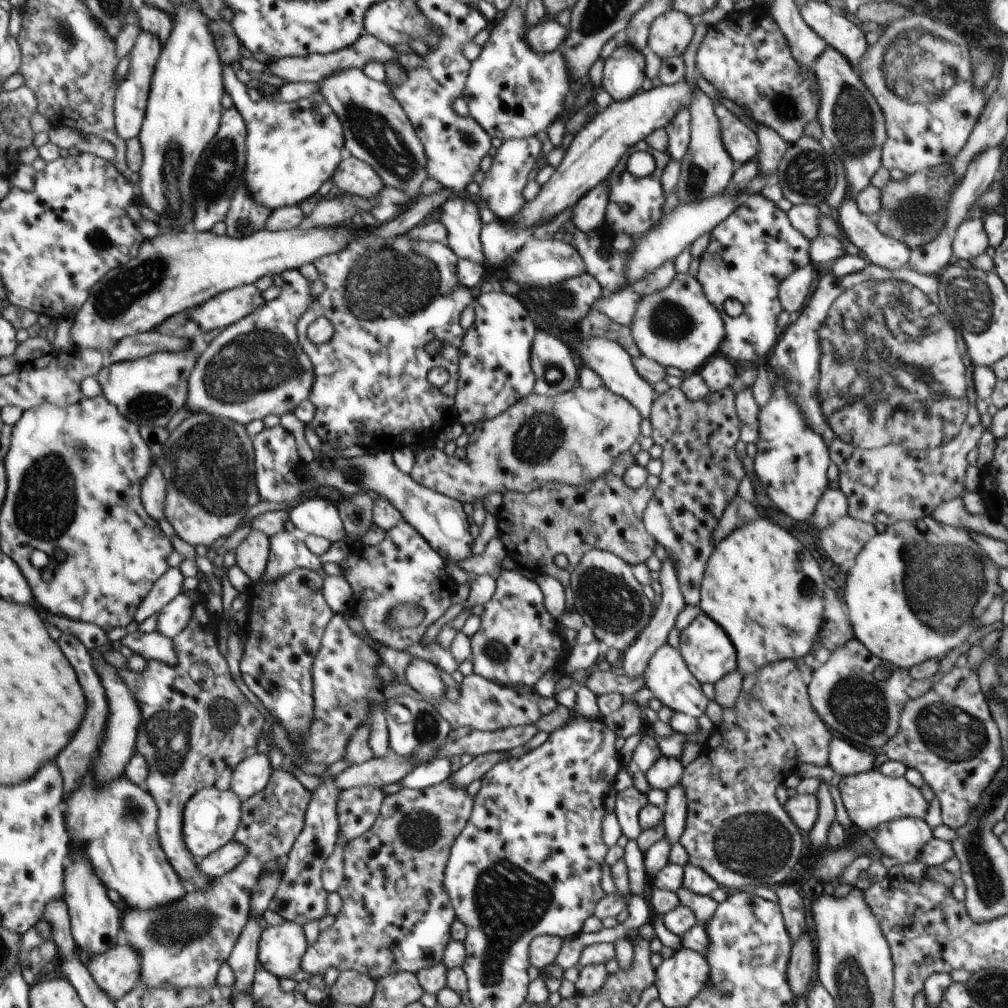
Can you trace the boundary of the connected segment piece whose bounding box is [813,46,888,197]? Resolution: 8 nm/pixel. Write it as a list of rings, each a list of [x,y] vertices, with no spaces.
[[[827,46],[813,64],[819,86],[818,122],[824,132],[824,143],[834,148],[834,154],[842,160],[846,180],[846,197],[856,197],[860,190],[870,185],[872,176],[882,166],[881,152],[886,142],[884,114],[868,87],[845,56]]]

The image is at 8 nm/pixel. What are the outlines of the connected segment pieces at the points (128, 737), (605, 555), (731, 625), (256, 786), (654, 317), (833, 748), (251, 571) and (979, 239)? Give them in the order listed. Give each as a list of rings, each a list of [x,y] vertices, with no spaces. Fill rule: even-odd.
[[[108,662],[101,663],[97,670],[100,682],[106,690],[106,698],[110,702],[110,716],[108,716],[108,726],[106,726],[106,740],[100,746],[100,752],[104,752],[104,760],[100,760],[100,764],[94,766],[94,772],[100,772],[100,782],[108,782],[112,778],[122,776],[124,766],[128,766],[128,760],[134,754],[136,728],[142,726],[143,716],[131,690],[118,676],[118,670],[114,666],[110,666]]]
[[[592,549],[586,552],[571,572],[574,606],[585,626],[609,648],[624,652],[650,622],[655,605],[644,595],[632,567],[610,551]]]
[[[762,514],[758,520],[736,528],[730,536],[721,540],[706,564],[699,606],[702,613],[710,616],[728,634],[736,648],[737,669],[742,676],[754,674],[772,662],[802,658],[819,643],[826,583],[814,556],[790,533]]]
[[[265,750],[249,756],[235,768],[230,790],[242,800],[250,798],[268,784],[272,771],[272,764]]]
[[[689,272],[676,273],[670,286],[642,297],[630,327],[642,355],[686,374],[699,371],[711,356],[719,352],[720,343],[725,338],[720,311],[708,302],[700,282]]]
[[[840,737],[830,740],[828,753],[828,765],[834,770],[835,774],[842,777],[856,776],[862,772],[876,769],[876,753],[862,751]]]
[[[252,530],[235,550],[236,565],[250,578],[252,585],[258,582],[266,570],[270,552],[270,538],[262,530]]]
[[[977,218],[965,219],[957,228],[952,250],[955,260],[972,260],[984,254],[989,246],[988,236],[983,227],[983,221]]]

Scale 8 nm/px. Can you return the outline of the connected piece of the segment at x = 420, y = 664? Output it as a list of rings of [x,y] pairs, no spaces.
[[[413,658],[405,669],[405,682],[412,686],[422,698],[434,700],[445,696],[444,681],[440,676],[440,670],[435,664],[422,658]]]

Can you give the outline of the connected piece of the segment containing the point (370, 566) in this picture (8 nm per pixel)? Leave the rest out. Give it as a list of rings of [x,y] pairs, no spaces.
[[[400,521],[386,531],[386,538],[376,546],[362,546],[359,538],[350,543],[346,560],[338,563],[345,579],[350,583],[354,599],[354,611],[361,617],[368,635],[380,644],[394,650],[406,650],[408,646],[421,642],[423,634],[450,608],[458,584],[446,574],[447,561],[436,552],[427,540],[406,521]]]

